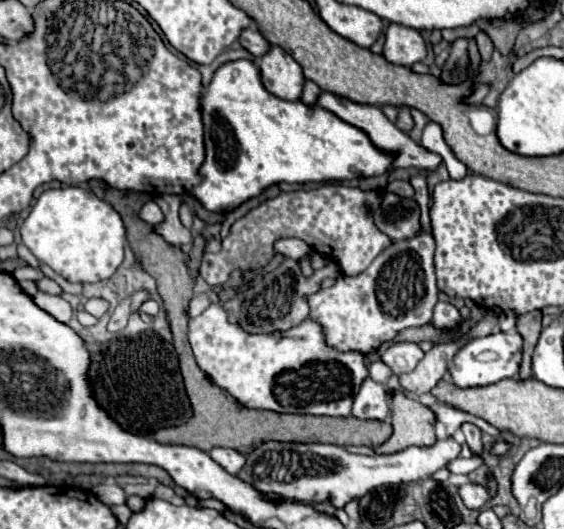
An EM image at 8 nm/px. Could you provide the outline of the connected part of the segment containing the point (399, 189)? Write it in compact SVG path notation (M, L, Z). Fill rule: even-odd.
M389 181L387 191L397 193L399 197L413 197L415 195L415 189L411 187L409 181Z

